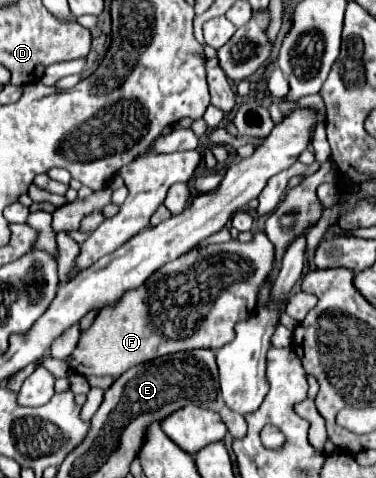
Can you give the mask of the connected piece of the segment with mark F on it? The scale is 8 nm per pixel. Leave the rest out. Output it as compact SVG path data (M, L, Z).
M256 233L252 241L228 241L220 245L208 245L206 249L192 249L180 259L166 263L144 287L136 291L128 291L116 307L104 307L92 327L80 335L80 341L74 353L66 359L70 369L80 375L96 375L96 377L120 377L134 365L140 365L148 359L156 359L160 355L196 349L196 347L212 347L214 351L224 347L234 339L234 325L246 315L252 313L258 301L258 293L268 277L274 275L274 245L266 237L266 233Z

